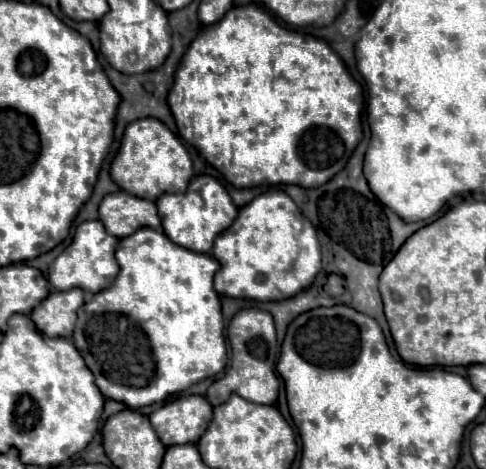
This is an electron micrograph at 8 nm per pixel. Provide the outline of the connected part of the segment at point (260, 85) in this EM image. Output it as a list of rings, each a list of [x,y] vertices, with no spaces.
[[[254,3],[232,7],[218,23],[204,27],[204,31],[190,43],[190,47],[186,49],[186,53],[178,65],[176,81],[168,95],[168,105],[176,119],[180,137],[184,141],[188,141],[190,145],[194,145],[202,153],[202,157],[210,165],[214,165],[226,177],[226,181],[230,181],[234,187],[256,187],[260,184],[318,187],[318,185],[326,183],[328,179],[332,179],[340,169],[344,169],[346,161],[350,159],[354,147],[358,145],[362,137],[361,113],[362,105],[364,105],[362,87],[350,77],[350,73],[346,71],[338,53],[322,39],[280,27],[272,19],[270,13],[266,13],[262,7],[258,7]]]

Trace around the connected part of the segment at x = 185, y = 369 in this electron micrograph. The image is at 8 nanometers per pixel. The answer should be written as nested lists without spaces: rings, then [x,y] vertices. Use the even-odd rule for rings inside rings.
[[[142,227],[134,235],[120,239],[116,259],[120,265],[118,277],[108,289],[94,293],[92,299],[78,309],[78,321],[72,335],[72,341],[84,357],[88,369],[94,373],[96,387],[102,395],[120,401],[130,409],[138,409],[160,403],[170,395],[220,373],[226,367],[228,351],[222,307],[218,293],[212,287],[218,261],[212,255],[178,247],[162,231],[152,227]]]

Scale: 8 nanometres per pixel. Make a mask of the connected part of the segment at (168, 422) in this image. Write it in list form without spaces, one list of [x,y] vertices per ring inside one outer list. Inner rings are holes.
[[[184,395],[150,413],[150,423],[166,447],[196,443],[210,419],[212,405],[202,395]]]

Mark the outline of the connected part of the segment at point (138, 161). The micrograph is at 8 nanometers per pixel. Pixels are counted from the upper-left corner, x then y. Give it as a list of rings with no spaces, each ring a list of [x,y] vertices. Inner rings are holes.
[[[158,119],[132,121],[124,131],[120,151],[110,167],[110,175],[120,189],[150,201],[156,201],[162,193],[186,191],[192,173],[192,161],[182,141]]]

